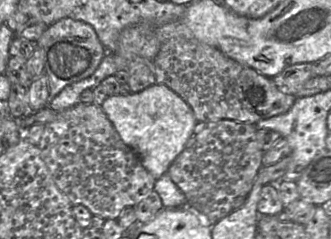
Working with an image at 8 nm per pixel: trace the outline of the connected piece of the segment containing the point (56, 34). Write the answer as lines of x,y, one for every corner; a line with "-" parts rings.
72,17
60,19
47,27
36,41
36,46
44,53
44,71
49,87
48,102
67,85
90,76
107,53
93,27

